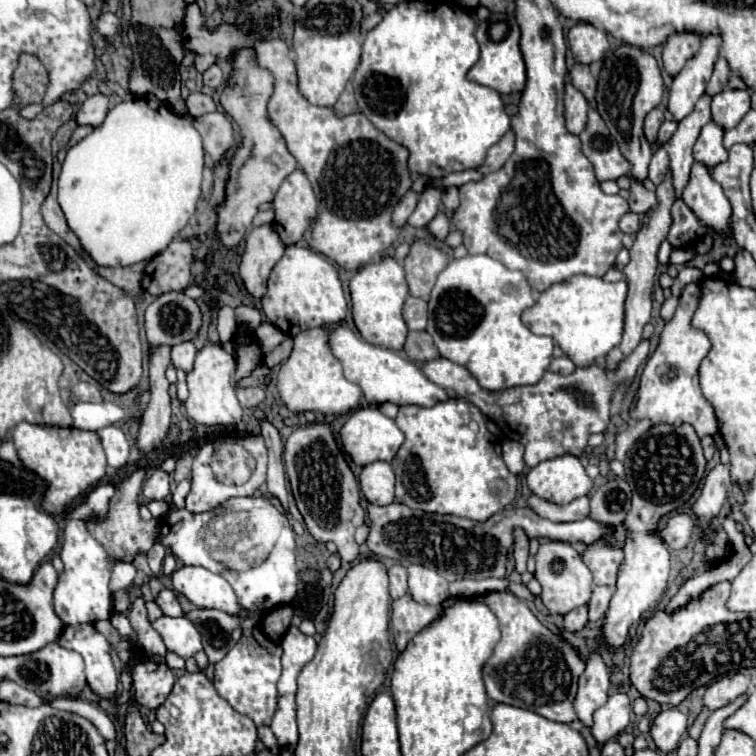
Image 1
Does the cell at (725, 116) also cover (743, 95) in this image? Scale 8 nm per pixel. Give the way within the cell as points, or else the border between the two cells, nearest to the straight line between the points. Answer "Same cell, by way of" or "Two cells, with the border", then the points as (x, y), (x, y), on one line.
Same cell, by way of (736, 104)

